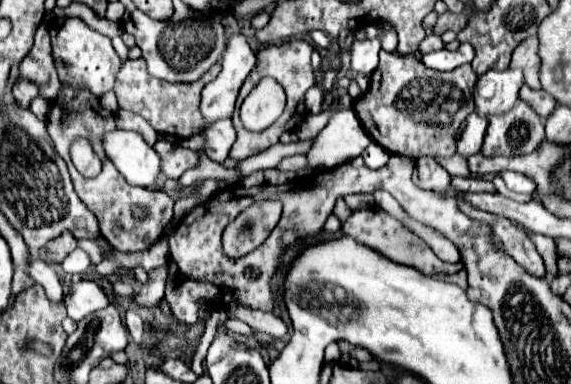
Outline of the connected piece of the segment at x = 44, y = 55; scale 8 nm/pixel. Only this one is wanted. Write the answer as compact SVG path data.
M41 22L34 36L34 46L20 64L20 74L40 86L40 94L50 102L56 98L60 80L54 70L54 58L50 54L49 26Z

